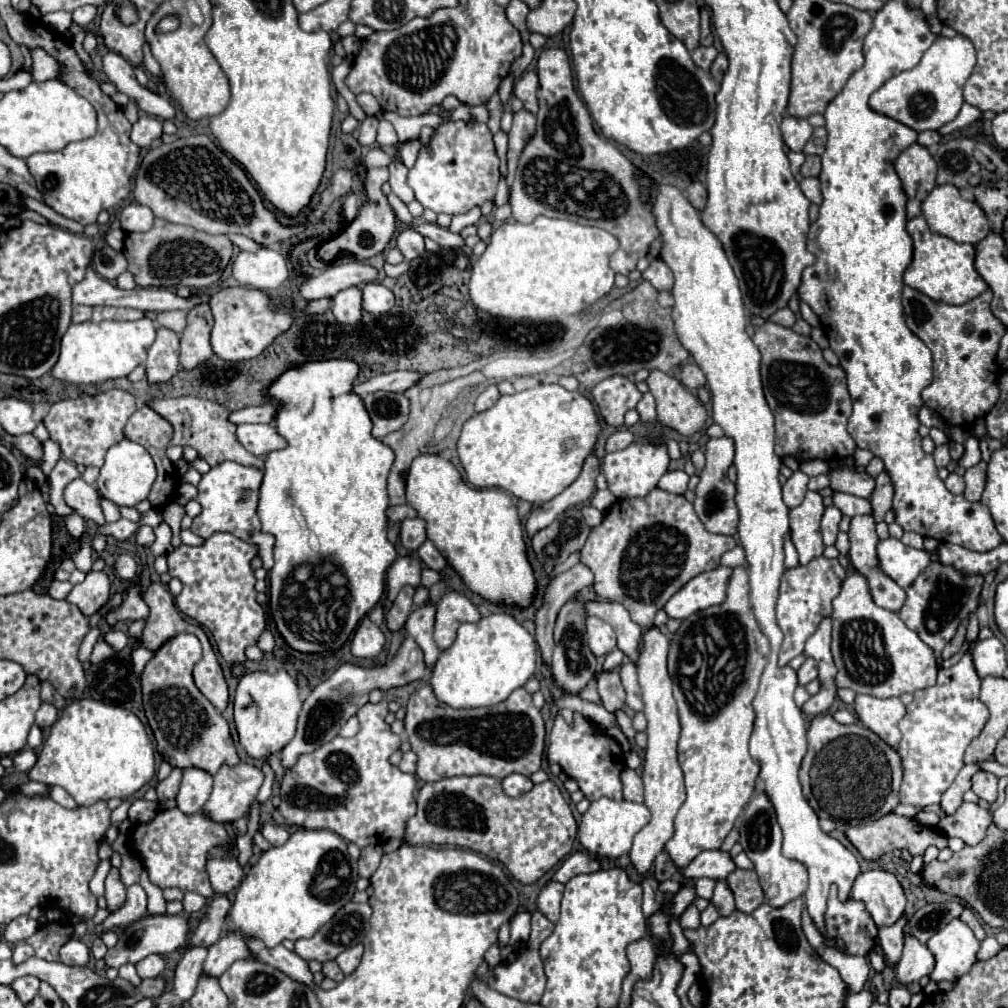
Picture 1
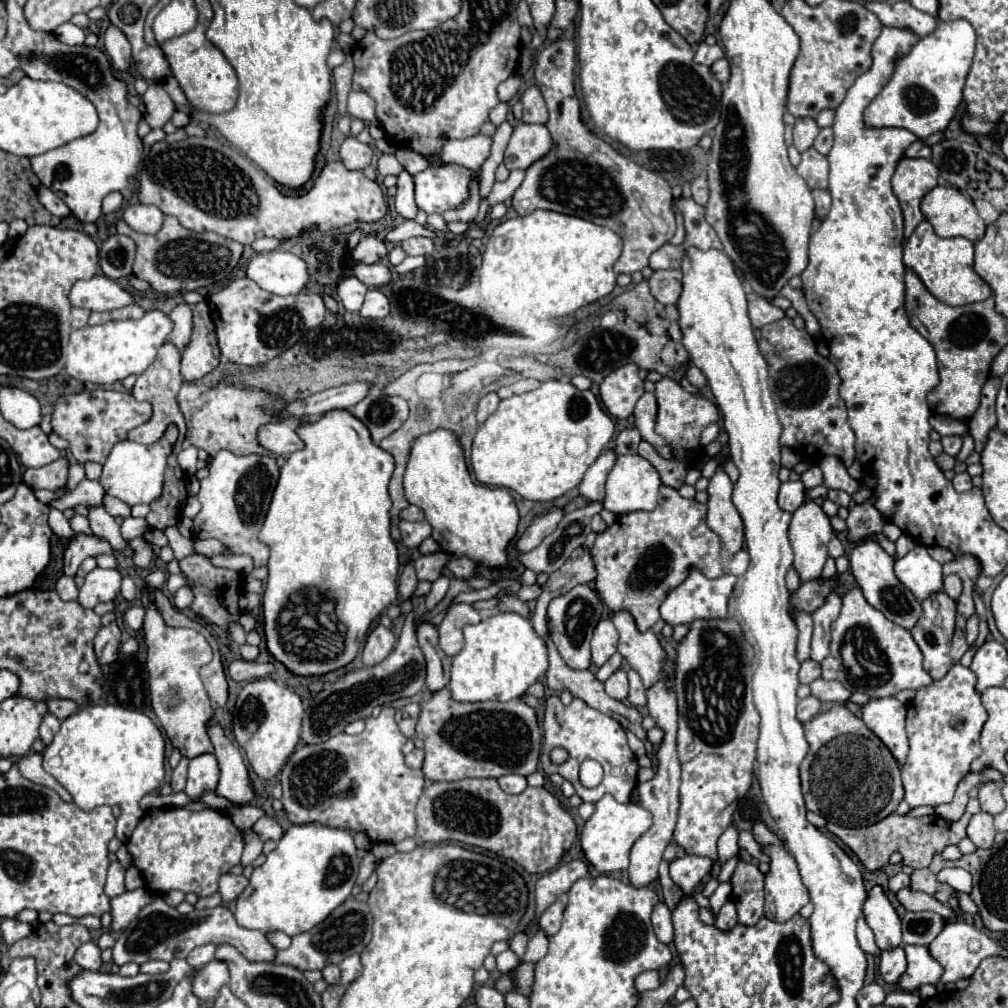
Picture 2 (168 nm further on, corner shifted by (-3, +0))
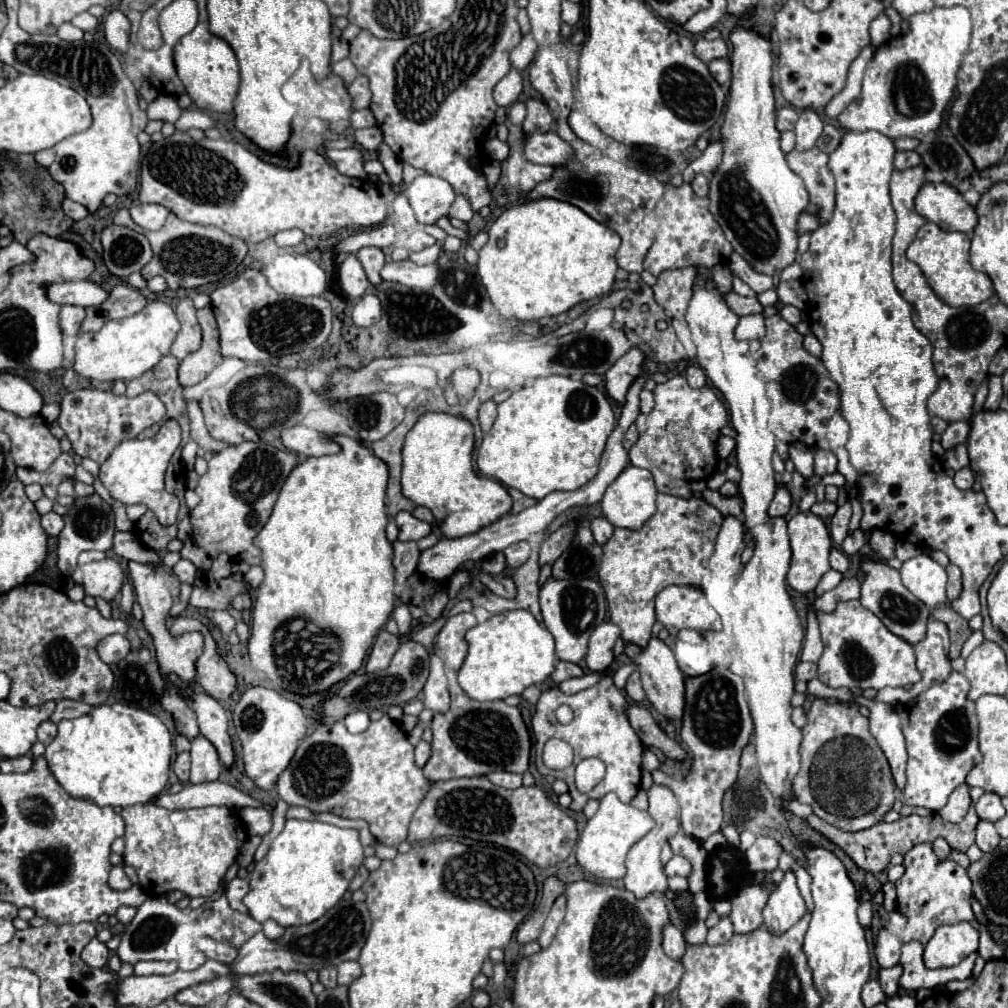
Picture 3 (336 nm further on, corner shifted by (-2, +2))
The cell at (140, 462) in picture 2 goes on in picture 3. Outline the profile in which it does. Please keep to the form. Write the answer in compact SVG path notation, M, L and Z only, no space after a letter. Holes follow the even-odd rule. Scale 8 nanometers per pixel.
M166 420L154 438L134 438L120 442L108 460L100 466L100 482L106 486L110 496L122 504L144 504L148 506L160 524L170 526L178 516L178 498L164 490L166 466L180 446L180 424L176 420Z

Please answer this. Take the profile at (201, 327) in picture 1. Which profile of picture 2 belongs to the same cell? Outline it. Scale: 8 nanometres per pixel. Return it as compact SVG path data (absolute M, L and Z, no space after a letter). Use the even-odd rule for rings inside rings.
M207 302L193 306L193 336L181 354L185 382L197 382L219 366L219 346Z

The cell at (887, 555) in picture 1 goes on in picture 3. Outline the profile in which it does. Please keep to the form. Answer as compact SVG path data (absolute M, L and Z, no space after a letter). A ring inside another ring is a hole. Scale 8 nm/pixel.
M928 554L906 560L900 568L902 584L928 608L946 602L946 570Z

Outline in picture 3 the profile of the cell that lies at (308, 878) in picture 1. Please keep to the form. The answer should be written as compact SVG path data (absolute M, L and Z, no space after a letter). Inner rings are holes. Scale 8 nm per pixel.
M286 820L284 830L250 874L250 892L244 896L244 906L256 922L274 920L284 928L310 924L340 902L362 860L356 830L318 820Z

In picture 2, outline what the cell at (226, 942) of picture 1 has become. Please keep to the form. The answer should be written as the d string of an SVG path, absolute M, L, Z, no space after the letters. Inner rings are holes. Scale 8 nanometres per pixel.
M219 960L209 962L193 980L193 994L203 1002L213 1002L223 986L229 982L229 970Z

